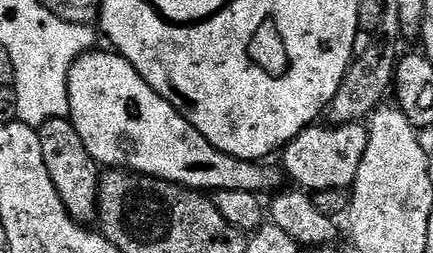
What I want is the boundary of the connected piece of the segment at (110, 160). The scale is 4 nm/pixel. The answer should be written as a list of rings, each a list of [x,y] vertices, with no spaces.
[[[93,49],[89,51],[87,55],[78,59],[70,69],[70,77],[68,78],[68,115],[74,125],[74,129],[78,129],[78,137],[82,137],[82,145],[86,145],[90,157],[94,157],[101,168],[136,171],[140,175],[149,175],[155,179],[165,179],[171,183],[177,183],[180,187],[191,187],[193,191],[201,193],[215,193],[222,190],[242,190],[255,193],[263,193],[262,191],[271,190],[270,192],[276,193],[281,190],[282,185],[280,185],[280,179],[282,180],[282,175],[279,170],[276,170],[277,172],[267,171],[264,165],[261,165],[259,162],[251,159],[235,159],[226,153],[222,153],[214,145],[210,145],[210,141],[206,141],[206,137],[202,137],[202,133],[198,133],[198,129],[194,129],[186,122],[182,116],[136,72],[134,65],[130,65],[130,61],[126,61],[123,55],[117,53],[115,50],[100,50],[101,49]]]

